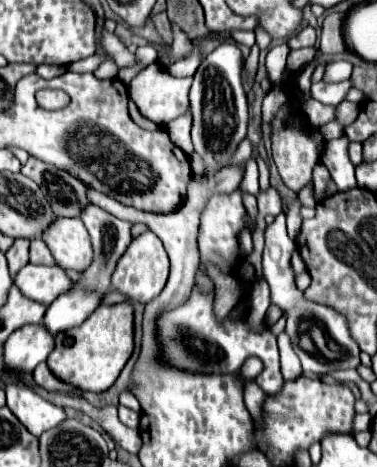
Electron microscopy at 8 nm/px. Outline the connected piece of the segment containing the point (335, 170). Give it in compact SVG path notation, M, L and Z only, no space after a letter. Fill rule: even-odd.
M348 137L324 141L324 151L322 151L322 163L330 171L330 177L338 185L338 191L348 191L356 187L356 177L354 177L354 165L348 159Z

